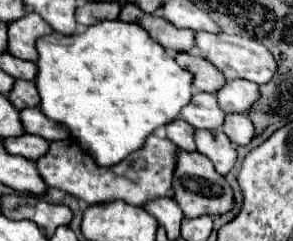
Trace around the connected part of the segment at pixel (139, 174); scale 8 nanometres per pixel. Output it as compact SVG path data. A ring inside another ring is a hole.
M149 135L141 149L129 153L123 161L119 161L113 167L101 167L75 141L65 139L51 141L49 151L35 161L35 167L47 183L47 187L55 187L69 195L81 197L89 205L115 199L123 199L125 203L133 205L145 205L145 201L153 197L173 197L171 177L175 169L175 155L177 145L173 145L169 139Z

